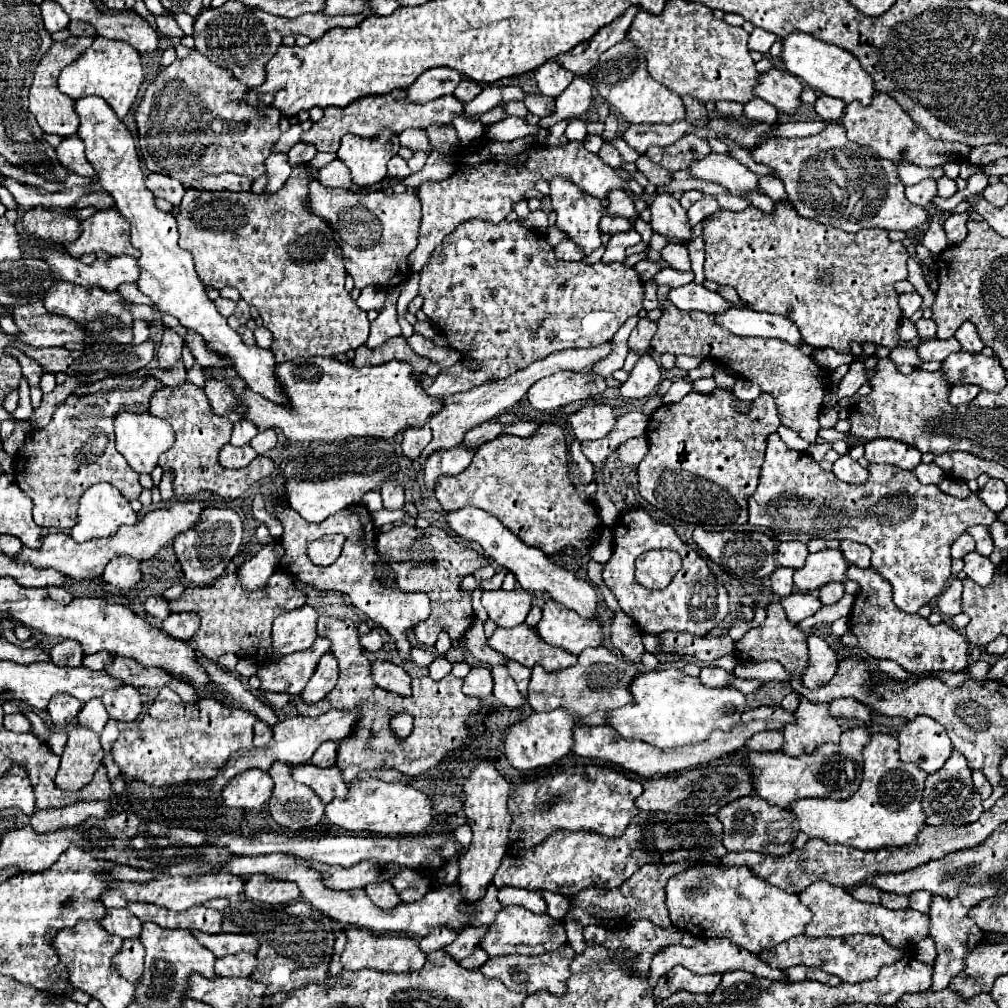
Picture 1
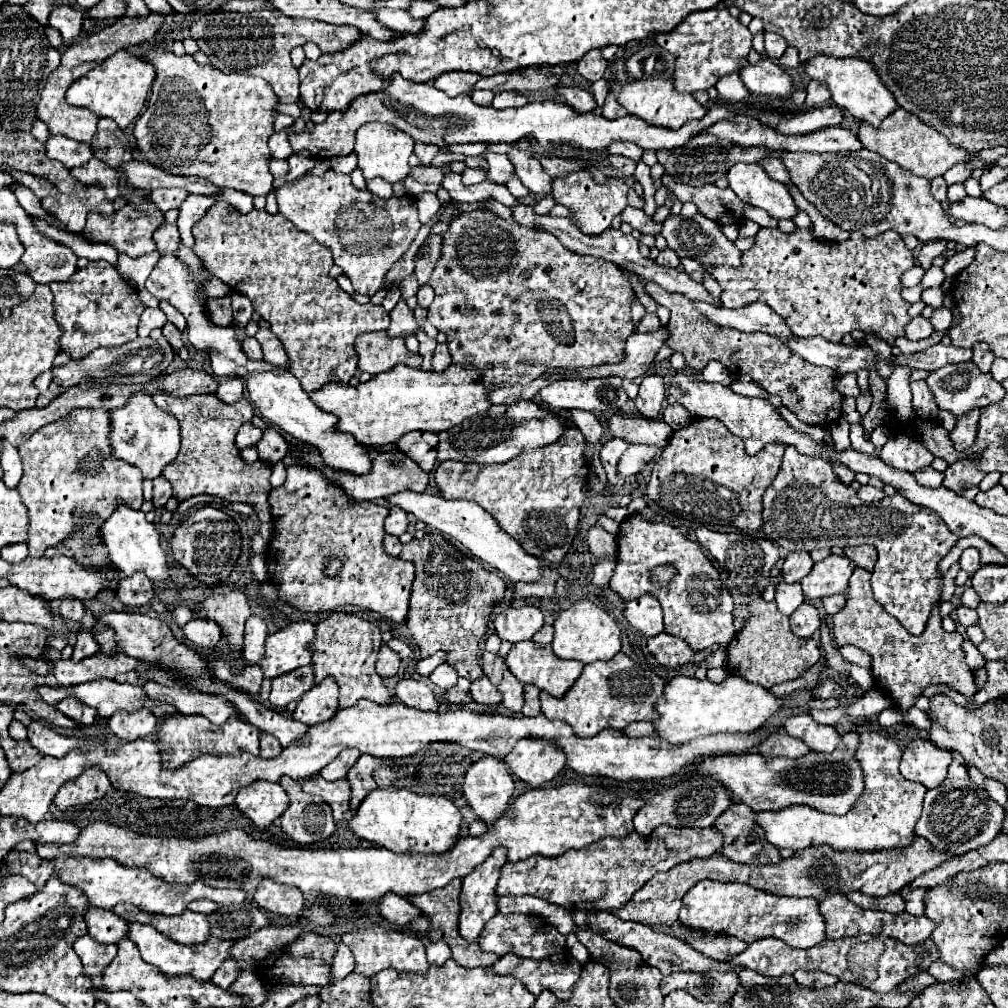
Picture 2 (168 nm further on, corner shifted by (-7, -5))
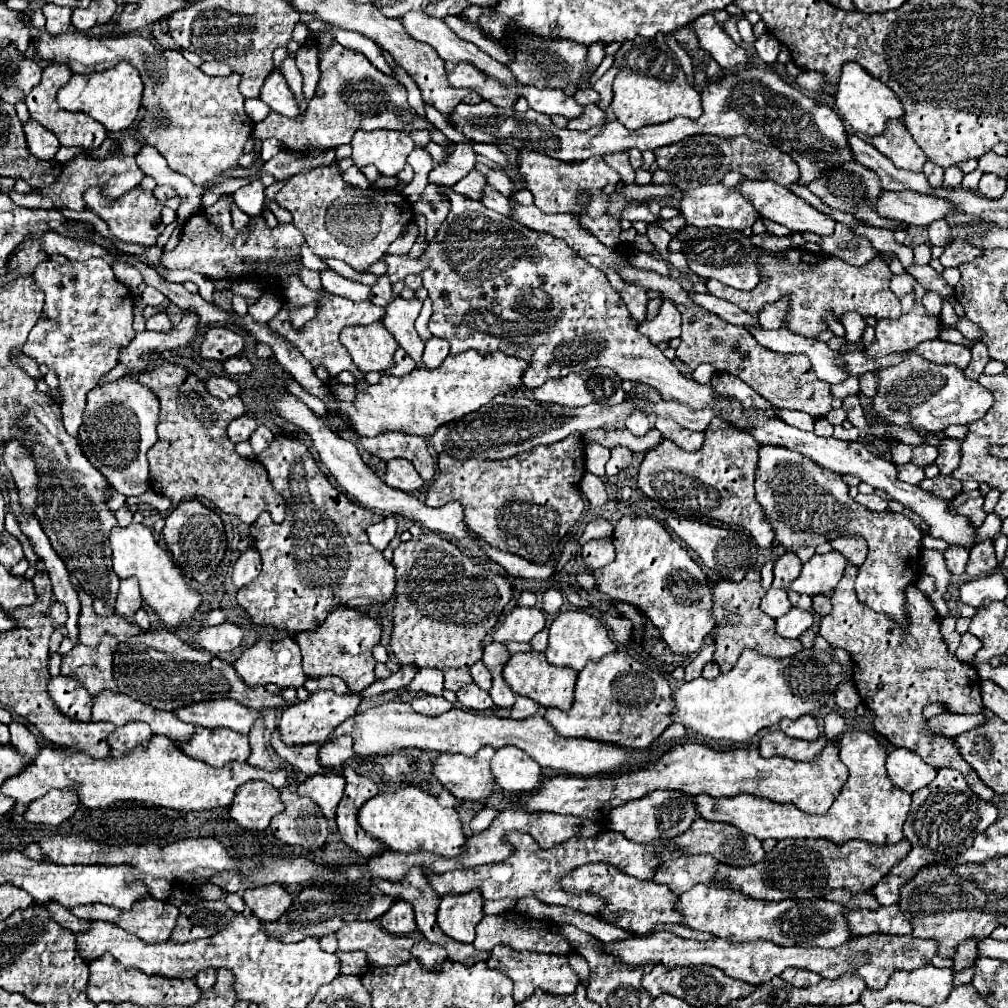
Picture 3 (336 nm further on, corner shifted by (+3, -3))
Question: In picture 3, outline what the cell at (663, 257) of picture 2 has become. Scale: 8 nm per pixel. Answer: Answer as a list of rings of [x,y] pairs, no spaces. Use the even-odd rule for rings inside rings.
[[[657,222],[647,224],[647,236],[649,236],[649,240],[655,244],[655,248],[659,250],[659,254],[667,260],[667,244],[669,244],[671,236],[669,236]]]

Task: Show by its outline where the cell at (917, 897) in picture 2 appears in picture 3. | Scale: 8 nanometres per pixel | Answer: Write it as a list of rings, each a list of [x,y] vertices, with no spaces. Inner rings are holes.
[[[941,768],[931,784],[927,784],[923,790],[913,794],[913,804],[907,816],[907,822],[903,826],[905,838],[911,842],[911,852],[891,868],[883,880],[879,880],[871,894],[877,898],[881,906],[897,904],[899,902],[899,888],[909,882],[919,868],[931,864],[931,862],[949,862],[955,860],[959,854],[963,854],[967,848],[971,848],[977,834],[987,830],[997,820],[997,808],[991,802],[981,800],[973,794],[973,790],[967,786],[965,778],[959,776],[953,768]]]

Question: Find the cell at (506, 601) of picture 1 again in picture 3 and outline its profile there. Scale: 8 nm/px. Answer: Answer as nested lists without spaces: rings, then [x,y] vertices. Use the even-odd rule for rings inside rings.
[[[517,606],[493,634],[497,642],[529,642],[537,632],[545,628],[545,614],[539,608]]]

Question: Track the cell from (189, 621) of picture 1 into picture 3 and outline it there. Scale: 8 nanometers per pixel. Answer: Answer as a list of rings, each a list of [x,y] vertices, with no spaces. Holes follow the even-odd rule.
[[[221,624],[221,626],[207,626],[197,632],[197,642],[213,654],[219,652],[231,652],[241,646],[243,642],[243,628],[237,624]]]

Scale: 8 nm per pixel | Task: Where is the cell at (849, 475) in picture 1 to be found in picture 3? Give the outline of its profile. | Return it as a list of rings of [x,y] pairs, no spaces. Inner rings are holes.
[[[857,494],[855,500],[857,500],[861,506],[865,506],[867,510],[871,510],[871,512],[885,512],[885,510],[891,510],[889,504],[887,504],[887,500],[879,498],[877,494]]]

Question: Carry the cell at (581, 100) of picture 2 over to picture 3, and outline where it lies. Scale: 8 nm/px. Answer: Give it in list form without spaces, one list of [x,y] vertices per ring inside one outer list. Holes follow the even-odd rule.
[[[585,106],[587,108],[587,116],[583,116],[583,120],[569,120],[569,128],[571,130],[589,130],[595,126],[603,126],[607,122],[607,112],[601,110],[599,106]]]

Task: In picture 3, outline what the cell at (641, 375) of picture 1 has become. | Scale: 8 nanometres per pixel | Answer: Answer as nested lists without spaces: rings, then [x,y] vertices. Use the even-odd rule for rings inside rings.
[[[639,408],[627,418],[625,426],[627,426],[627,430],[633,432],[635,436],[643,436],[643,434],[647,434],[647,432],[651,430],[651,424],[649,424],[649,420],[647,420],[647,414],[645,414],[643,410],[639,410]]]

